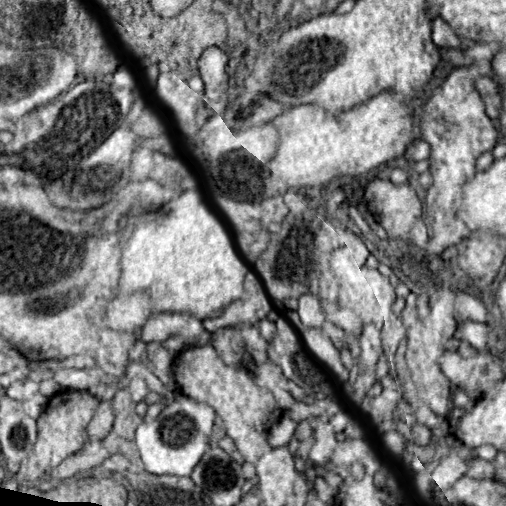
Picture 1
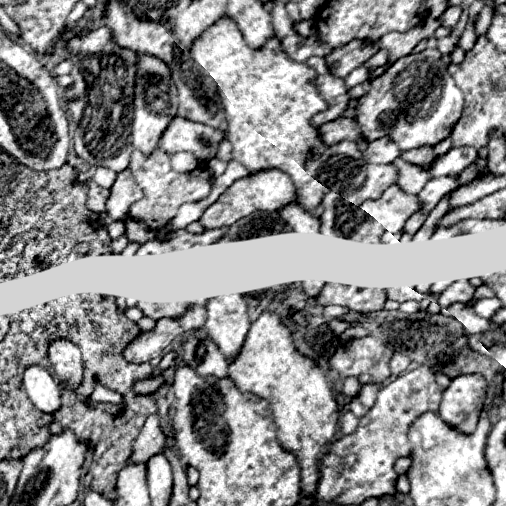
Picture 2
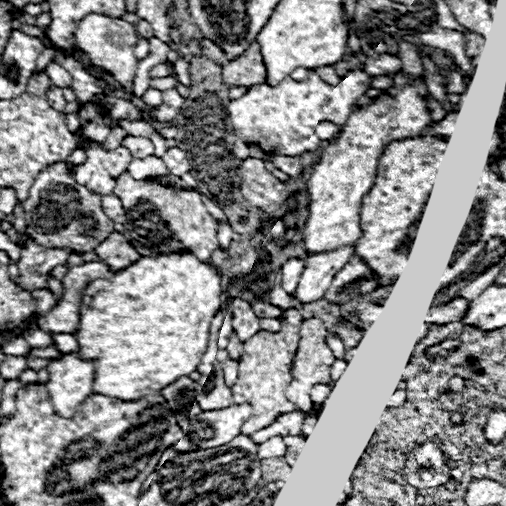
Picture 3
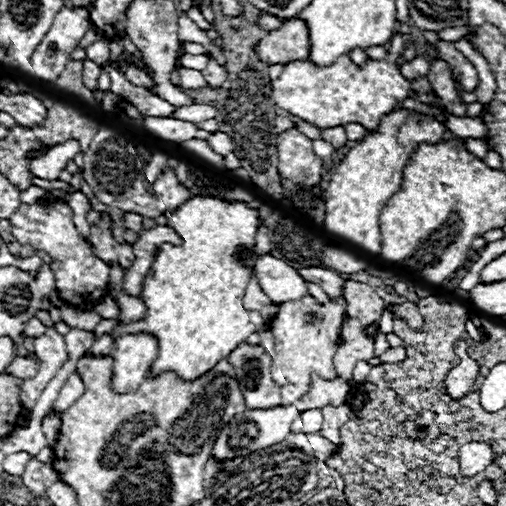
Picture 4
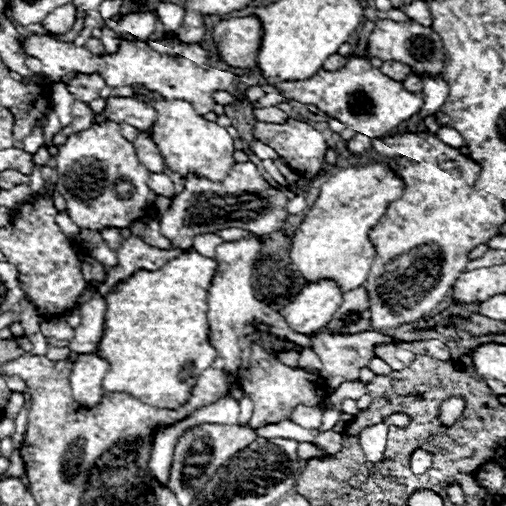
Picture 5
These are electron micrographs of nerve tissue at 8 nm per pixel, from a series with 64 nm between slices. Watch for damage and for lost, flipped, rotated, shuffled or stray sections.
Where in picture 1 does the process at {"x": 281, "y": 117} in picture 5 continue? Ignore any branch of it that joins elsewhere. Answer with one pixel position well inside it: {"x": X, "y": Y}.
{"x": 418, "y": 235}

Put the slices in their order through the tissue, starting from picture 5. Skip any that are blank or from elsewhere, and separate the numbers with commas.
5, 1, 2, 4, 3

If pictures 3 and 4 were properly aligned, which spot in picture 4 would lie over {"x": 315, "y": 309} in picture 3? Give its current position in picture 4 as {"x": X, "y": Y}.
{"x": 365, "y": 276}

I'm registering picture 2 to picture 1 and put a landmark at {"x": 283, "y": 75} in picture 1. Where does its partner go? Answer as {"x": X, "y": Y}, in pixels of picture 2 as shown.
{"x": 197, "y": 386}

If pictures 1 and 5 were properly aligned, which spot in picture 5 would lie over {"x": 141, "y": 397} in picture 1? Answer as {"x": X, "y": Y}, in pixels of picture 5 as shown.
{"x": 14, "y": 336}

